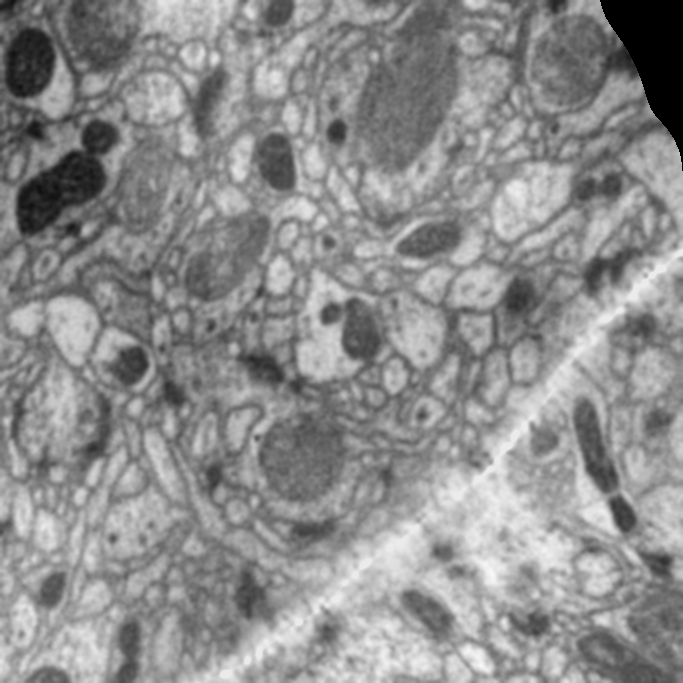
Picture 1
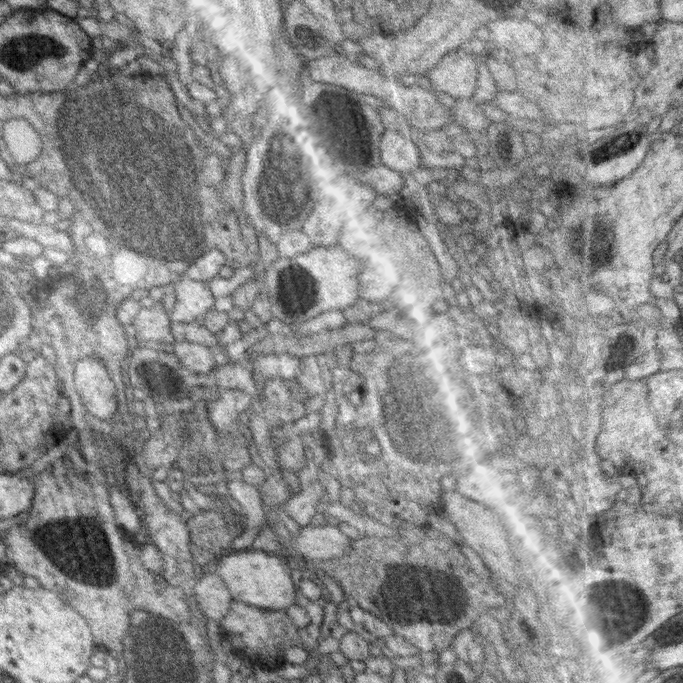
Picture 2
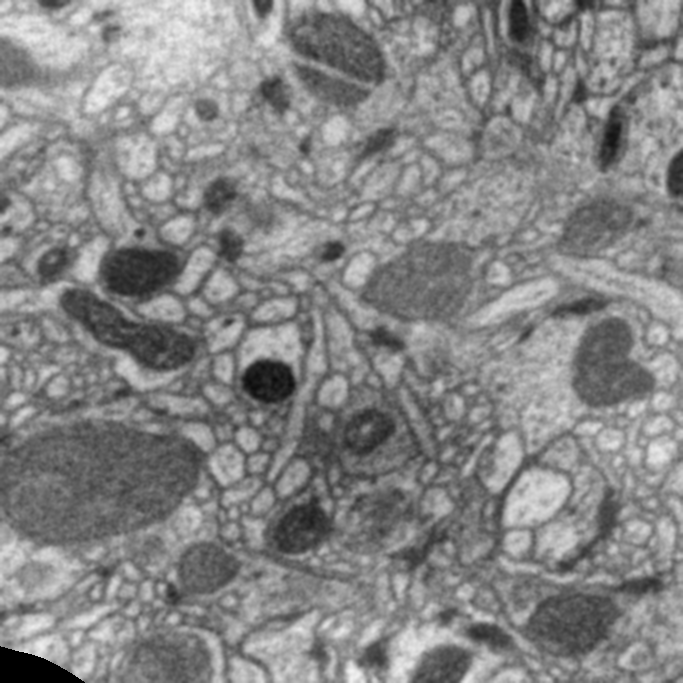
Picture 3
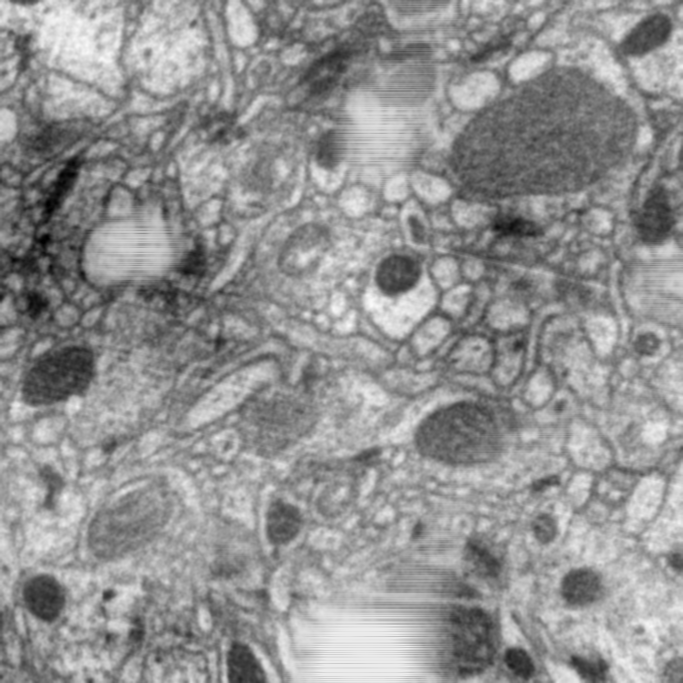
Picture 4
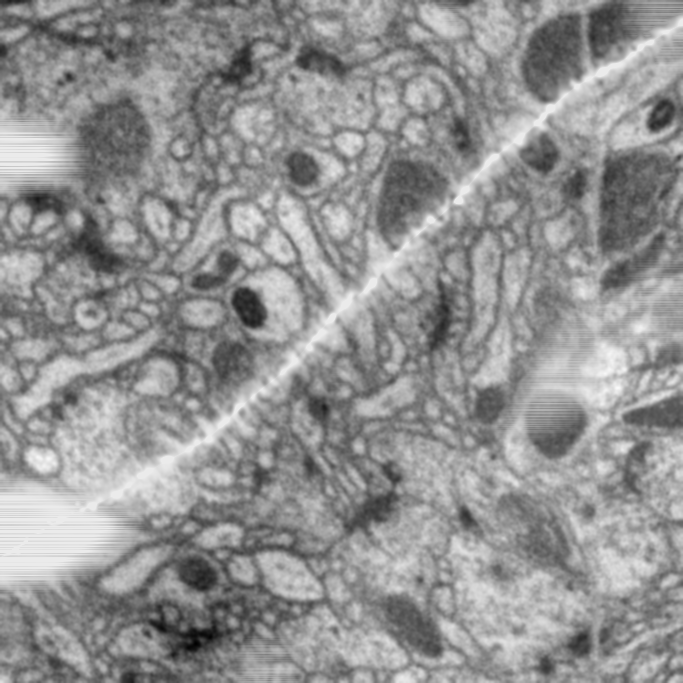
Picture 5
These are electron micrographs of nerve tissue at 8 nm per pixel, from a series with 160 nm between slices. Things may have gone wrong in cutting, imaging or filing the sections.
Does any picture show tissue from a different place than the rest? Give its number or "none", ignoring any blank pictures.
none

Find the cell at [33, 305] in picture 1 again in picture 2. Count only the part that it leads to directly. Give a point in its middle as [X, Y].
[213, 600]

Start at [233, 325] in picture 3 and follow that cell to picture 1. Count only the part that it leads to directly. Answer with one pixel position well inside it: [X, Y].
[477, 287]

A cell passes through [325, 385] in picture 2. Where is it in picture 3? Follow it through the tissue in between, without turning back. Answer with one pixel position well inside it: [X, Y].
[345, 356]

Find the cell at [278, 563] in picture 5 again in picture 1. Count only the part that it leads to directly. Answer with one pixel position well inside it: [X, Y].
[73, 322]

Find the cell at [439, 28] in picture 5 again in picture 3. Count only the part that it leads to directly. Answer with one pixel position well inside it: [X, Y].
[108, 88]

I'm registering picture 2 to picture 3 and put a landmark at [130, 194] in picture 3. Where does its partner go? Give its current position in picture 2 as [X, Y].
[402, 85]

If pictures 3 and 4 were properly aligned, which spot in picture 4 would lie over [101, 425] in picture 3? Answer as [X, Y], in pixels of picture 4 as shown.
[549, 195]

